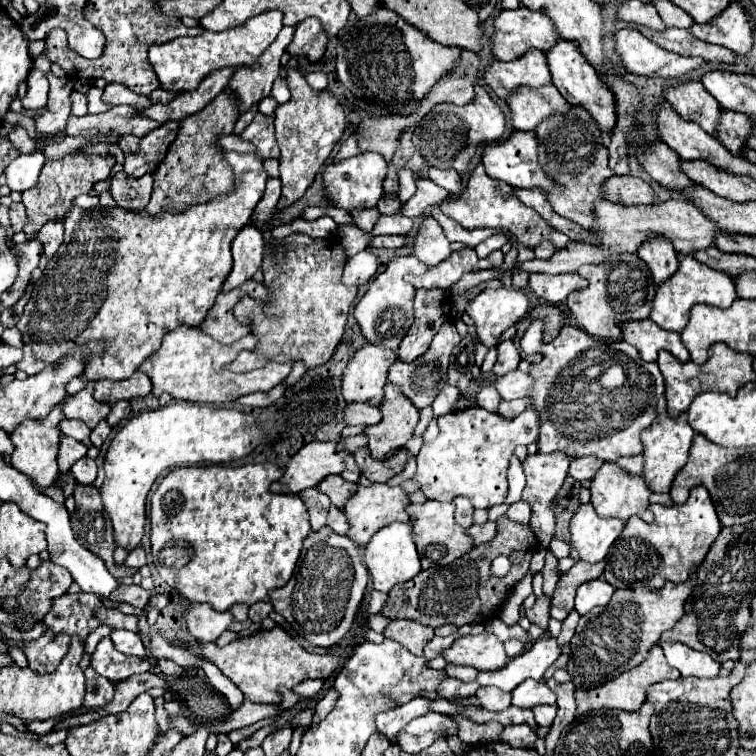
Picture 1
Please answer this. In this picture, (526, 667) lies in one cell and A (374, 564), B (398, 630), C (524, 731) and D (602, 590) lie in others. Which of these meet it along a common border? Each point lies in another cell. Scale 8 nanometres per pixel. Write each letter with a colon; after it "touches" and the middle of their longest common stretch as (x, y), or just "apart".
A: apart
B: apart
C: apart
D: apart

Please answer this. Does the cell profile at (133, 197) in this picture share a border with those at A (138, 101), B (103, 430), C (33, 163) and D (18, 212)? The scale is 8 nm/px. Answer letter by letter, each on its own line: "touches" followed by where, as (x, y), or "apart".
A: apart
B: apart
C: apart
D: apart

